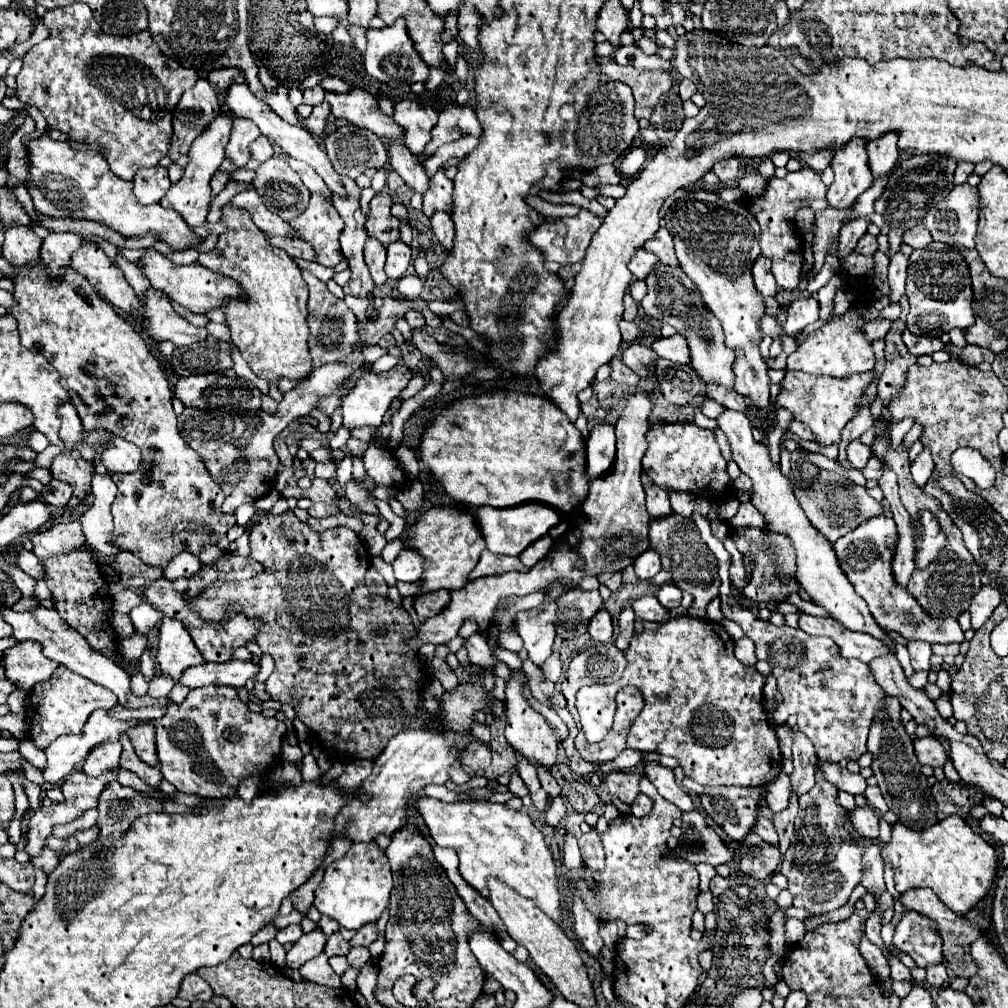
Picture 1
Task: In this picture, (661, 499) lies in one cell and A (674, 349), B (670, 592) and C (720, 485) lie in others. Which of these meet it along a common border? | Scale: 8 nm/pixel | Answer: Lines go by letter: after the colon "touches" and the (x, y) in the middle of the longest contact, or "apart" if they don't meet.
A: apart
B: apart
C: touches (655, 484)

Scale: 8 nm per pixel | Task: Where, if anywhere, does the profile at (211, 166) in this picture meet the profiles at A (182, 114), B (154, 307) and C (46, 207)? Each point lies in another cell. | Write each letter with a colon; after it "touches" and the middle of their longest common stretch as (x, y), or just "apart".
A: touches (202, 131)
B: apart
C: touches (176, 212)

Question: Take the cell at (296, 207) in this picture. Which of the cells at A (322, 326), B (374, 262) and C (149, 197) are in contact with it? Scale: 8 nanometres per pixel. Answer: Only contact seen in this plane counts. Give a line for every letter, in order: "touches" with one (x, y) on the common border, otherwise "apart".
A: apart
B: apart
C: apart

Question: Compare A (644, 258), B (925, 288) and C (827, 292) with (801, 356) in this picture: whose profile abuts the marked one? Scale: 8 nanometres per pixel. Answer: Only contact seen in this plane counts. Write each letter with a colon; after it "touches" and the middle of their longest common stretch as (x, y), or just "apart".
A: apart
B: apart
C: touches (832, 319)

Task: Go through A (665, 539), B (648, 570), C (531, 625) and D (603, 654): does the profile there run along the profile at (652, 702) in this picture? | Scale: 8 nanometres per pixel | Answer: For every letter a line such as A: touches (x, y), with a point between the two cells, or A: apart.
A: touches (695, 616)
B: apart
C: apart
D: touches (620, 677)

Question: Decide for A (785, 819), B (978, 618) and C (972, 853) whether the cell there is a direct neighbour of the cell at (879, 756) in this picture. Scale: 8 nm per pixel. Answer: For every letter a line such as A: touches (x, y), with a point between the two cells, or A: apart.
A: apart
B: apart
C: touches (914, 829)

